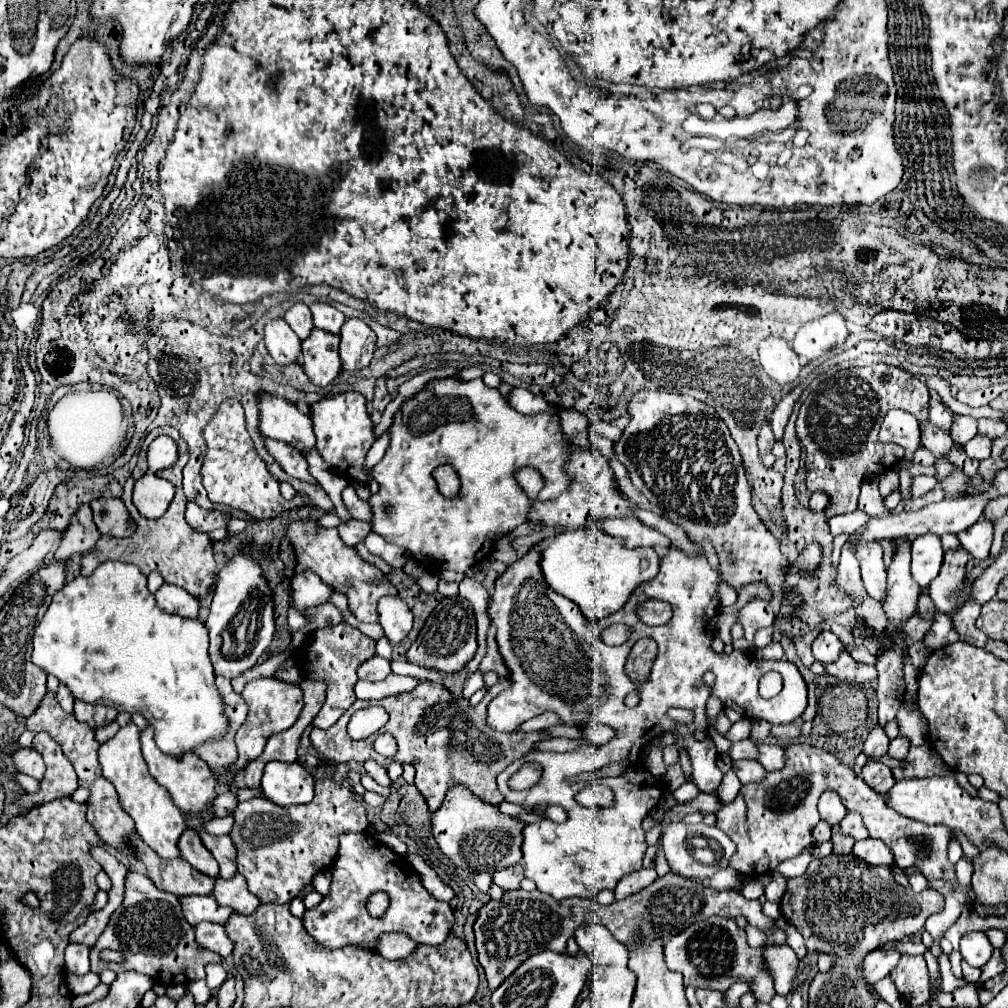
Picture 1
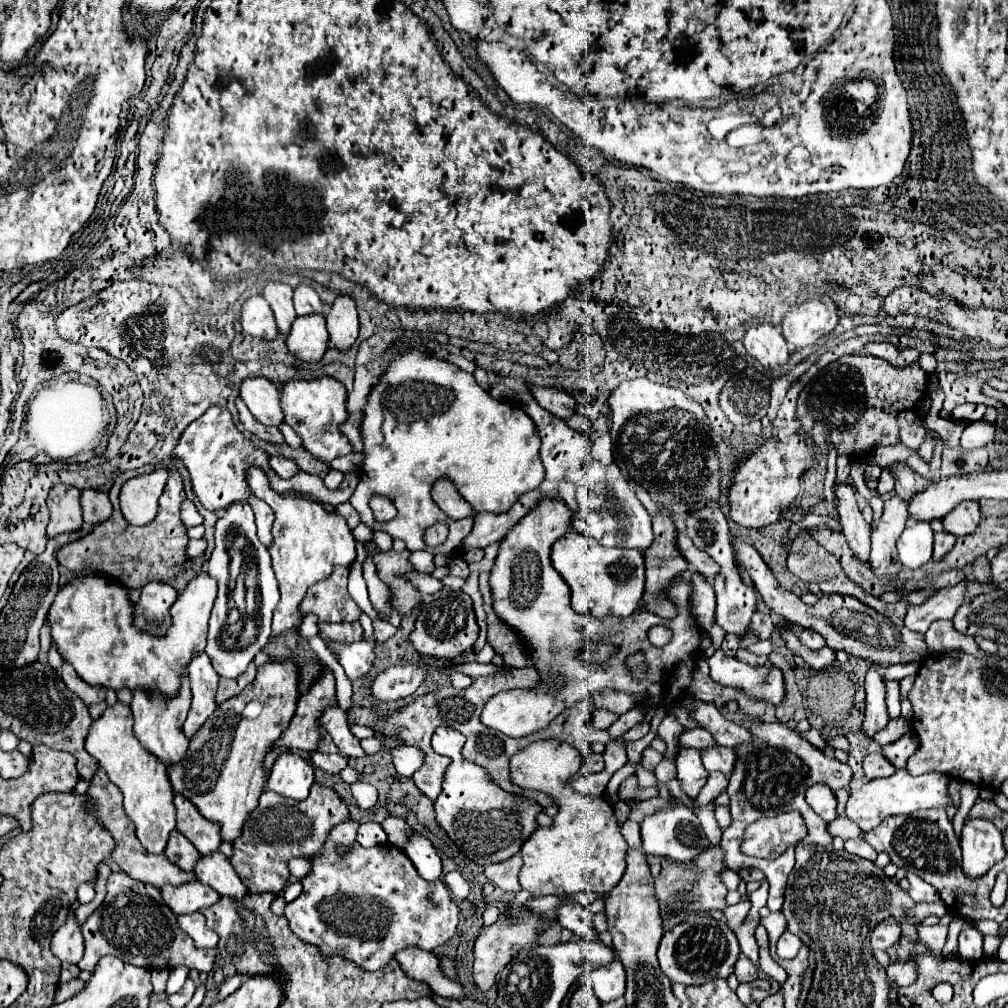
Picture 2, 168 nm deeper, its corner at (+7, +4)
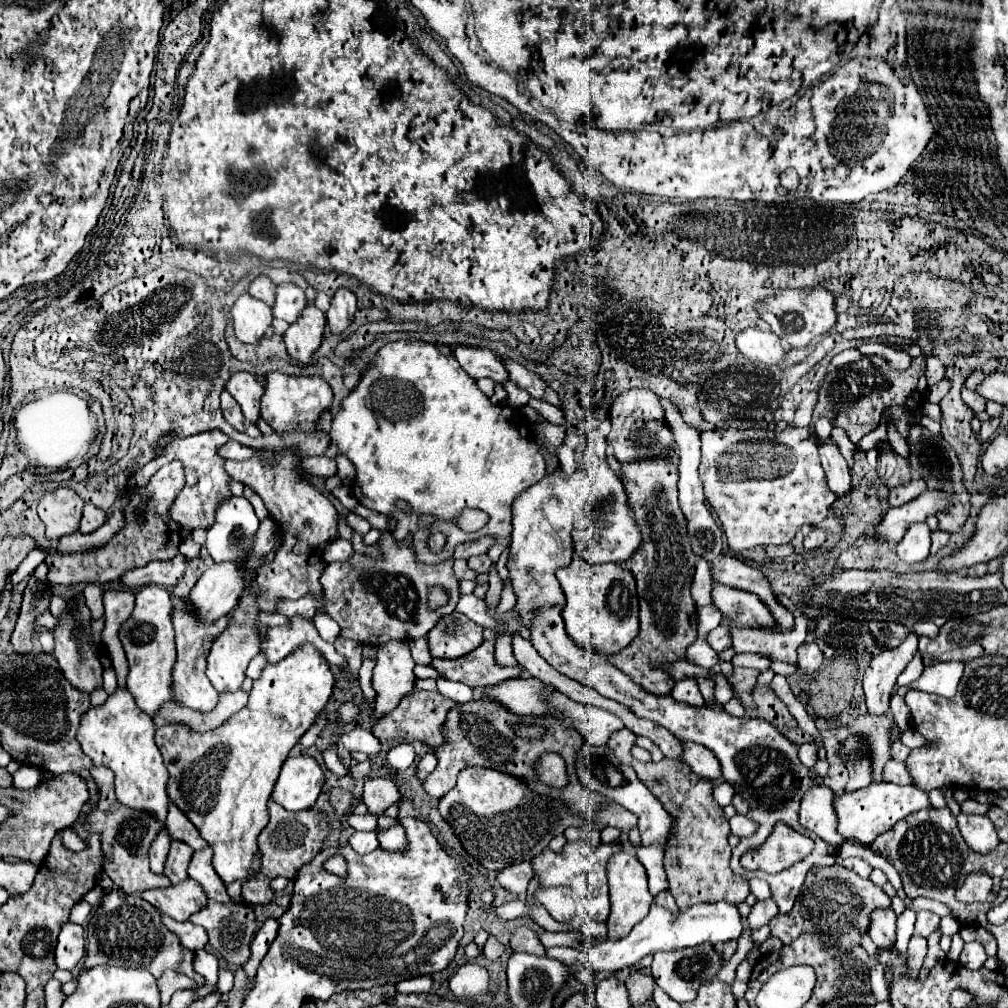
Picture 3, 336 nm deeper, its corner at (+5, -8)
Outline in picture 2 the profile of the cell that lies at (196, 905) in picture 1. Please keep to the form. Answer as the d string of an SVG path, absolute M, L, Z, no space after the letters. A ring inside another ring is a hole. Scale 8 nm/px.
M191 880L187 884L181 884L181 886L161 886L161 896L163 896L163 902L169 904L169 908L175 912L175 914L191 914L191 912L197 912L201 908L207 908L209 904L215 904L219 900L219 894L199 882L199 880Z

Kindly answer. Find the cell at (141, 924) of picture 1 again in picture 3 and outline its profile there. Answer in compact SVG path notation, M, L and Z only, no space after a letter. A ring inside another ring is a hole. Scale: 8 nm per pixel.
M121 888L109 890L103 904L93 912L87 924L87 970L99 964L111 964L123 968L145 968L155 978L159 978L165 970L175 970L191 976L199 986L203 986L205 978L193 968L193 962L195 954L179 944L175 932L165 928L161 922L159 910L139 894L125 894Z

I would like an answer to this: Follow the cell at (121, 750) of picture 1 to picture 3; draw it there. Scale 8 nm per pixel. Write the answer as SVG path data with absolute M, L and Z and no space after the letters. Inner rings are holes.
M117 688L115 694L109 696L103 706L99 708L91 706L91 710L83 716L77 740L95 766L109 766L115 772L115 794L121 804L135 810L145 810L163 824L159 836L151 842L149 848L151 870L155 874L163 874L171 844L171 836L165 824L169 808L169 796L167 796L169 772L161 760L161 752L153 740L153 734L155 734L153 720L139 710L127 688Z

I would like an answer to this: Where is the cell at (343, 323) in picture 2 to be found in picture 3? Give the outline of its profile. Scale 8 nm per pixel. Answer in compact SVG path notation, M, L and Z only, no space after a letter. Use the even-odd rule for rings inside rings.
M345 288L337 290L337 294L331 300L331 308L325 314L331 332L333 334L343 334L353 324L355 312L357 312L355 294L349 292L349 290L345 290Z

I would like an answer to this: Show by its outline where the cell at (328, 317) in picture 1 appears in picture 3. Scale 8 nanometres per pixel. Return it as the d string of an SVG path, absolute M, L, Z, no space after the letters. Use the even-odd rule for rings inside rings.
M295 284L277 286L277 302L273 308L275 318L283 318L285 322L293 324L293 320L299 318L299 312L303 312L303 306L307 306L307 298L299 286Z

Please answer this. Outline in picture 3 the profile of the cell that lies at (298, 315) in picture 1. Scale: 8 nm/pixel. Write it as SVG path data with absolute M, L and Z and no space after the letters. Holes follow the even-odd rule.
M257 276L249 284L249 294L255 296L257 300L263 300L271 308L275 306L275 290L277 290L277 286L267 276Z

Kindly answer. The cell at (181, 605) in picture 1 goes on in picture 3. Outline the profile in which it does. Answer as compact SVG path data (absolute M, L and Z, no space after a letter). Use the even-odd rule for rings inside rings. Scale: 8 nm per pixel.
M143 586L137 594L131 618L119 630L129 660L127 690L135 698L137 706L151 718L155 718L155 712L159 712L163 704L175 700L171 696L171 668L175 666L175 630L171 624L171 612L173 600L163 586Z

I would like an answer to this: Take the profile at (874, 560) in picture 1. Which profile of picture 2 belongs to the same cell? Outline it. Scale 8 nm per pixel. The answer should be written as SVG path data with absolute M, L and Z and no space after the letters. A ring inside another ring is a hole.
M839 484L835 490L835 498L839 500L839 504L837 504L839 522L843 526L843 532L845 532L845 538L849 542L851 550L857 552L857 556L861 556L861 560L867 560L871 526L863 520L859 508L857 508L853 486Z

